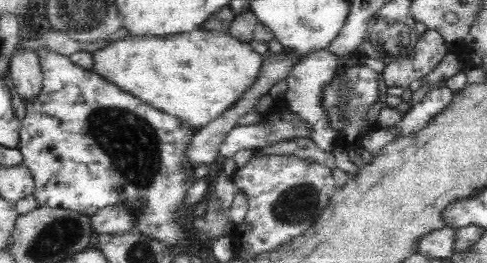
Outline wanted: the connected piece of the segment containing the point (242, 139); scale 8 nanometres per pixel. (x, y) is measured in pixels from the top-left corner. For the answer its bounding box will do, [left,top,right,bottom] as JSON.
[217,101,310,158]

